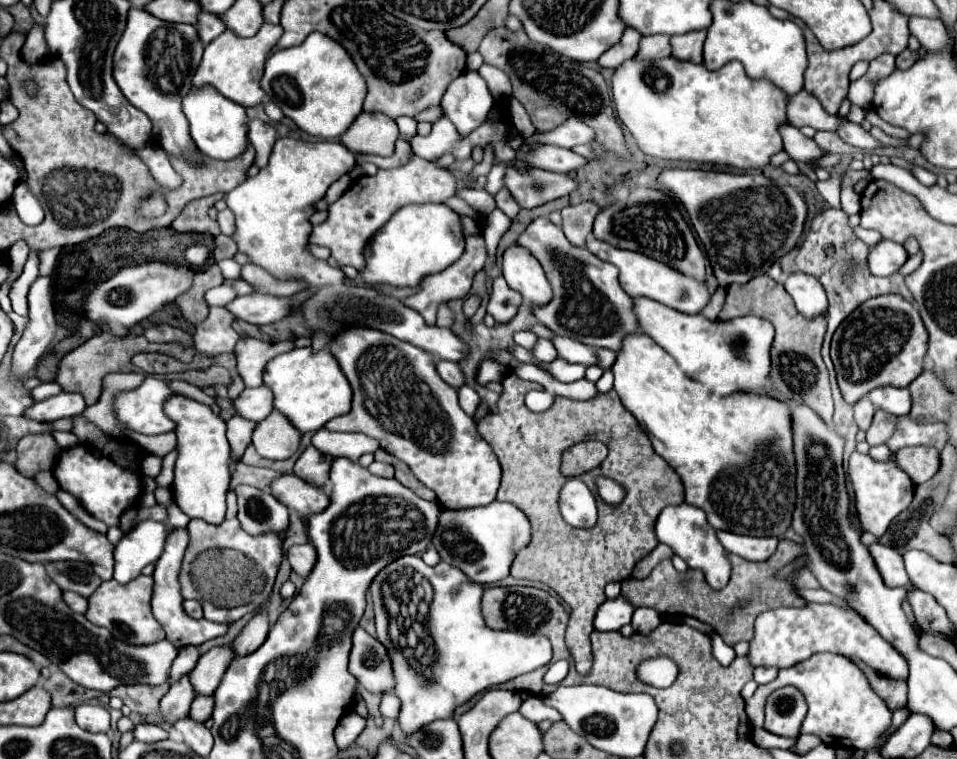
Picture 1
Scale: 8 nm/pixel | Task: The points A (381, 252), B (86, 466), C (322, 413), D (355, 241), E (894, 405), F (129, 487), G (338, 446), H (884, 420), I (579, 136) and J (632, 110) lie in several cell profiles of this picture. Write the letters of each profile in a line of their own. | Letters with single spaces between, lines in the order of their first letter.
A
B F
C
D
E
G
H
I
J

